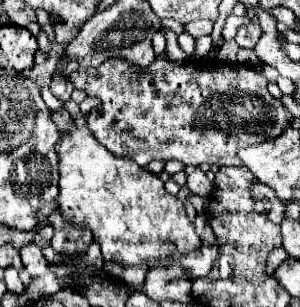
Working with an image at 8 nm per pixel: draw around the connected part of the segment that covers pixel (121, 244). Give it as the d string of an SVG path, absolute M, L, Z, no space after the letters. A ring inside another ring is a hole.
M75 128L69 136L63 136L57 146L57 152L61 174L57 196L59 212L63 212L63 218L71 224L85 226L93 232L93 240L101 246L105 262L113 260L123 268L137 264L147 264L151 268L159 260L175 260L183 254L189 254L191 250L199 250L201 238L195 234L195 228L187 218L181 200L169 194L155 174L137 166L129 158L113 156L103 144L93 138L87 128Z

